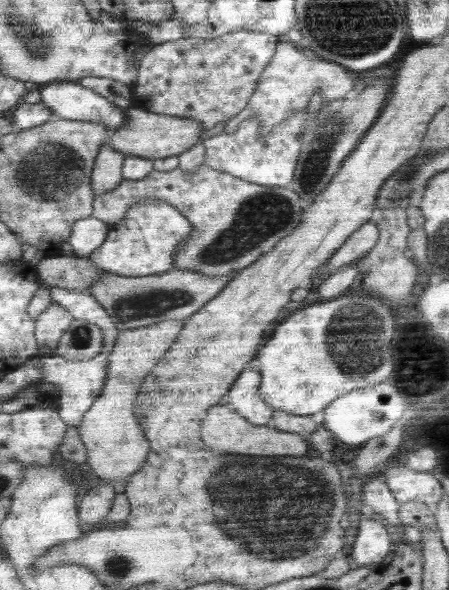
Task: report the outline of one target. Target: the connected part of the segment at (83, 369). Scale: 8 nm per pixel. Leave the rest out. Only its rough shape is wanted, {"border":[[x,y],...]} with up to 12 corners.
{"border":[[105,345],[88,360],[41,357],[41,381],[59,385],[60,418],[79,427],[107,379]]}

